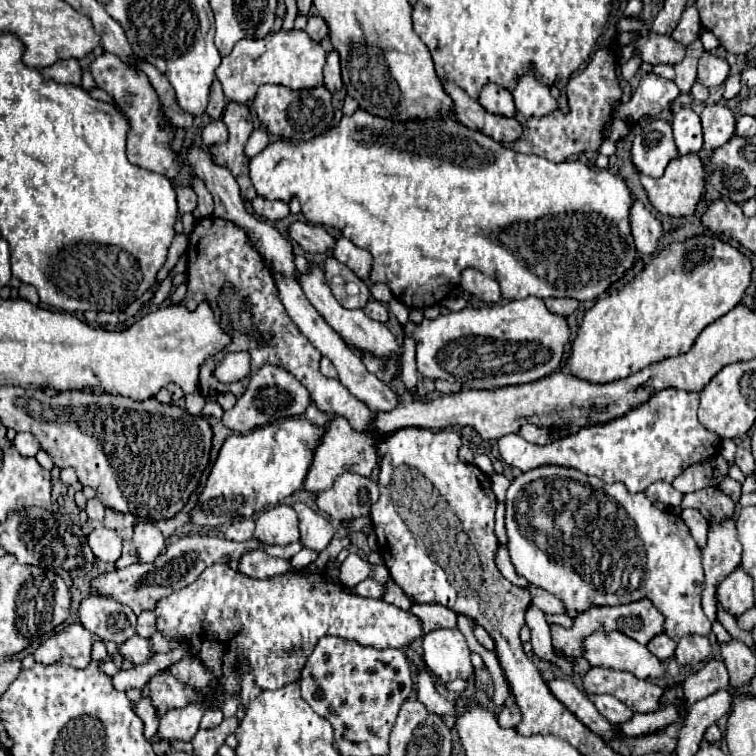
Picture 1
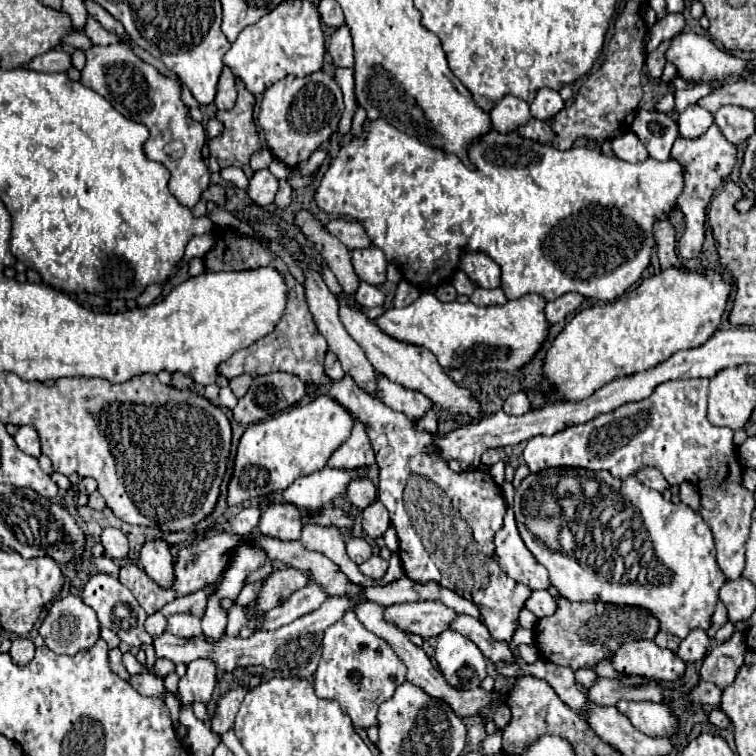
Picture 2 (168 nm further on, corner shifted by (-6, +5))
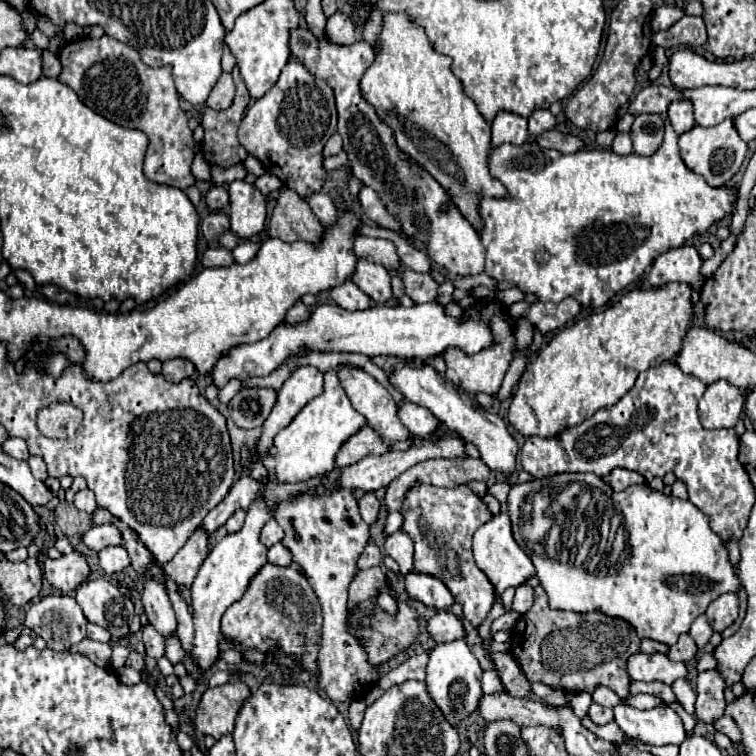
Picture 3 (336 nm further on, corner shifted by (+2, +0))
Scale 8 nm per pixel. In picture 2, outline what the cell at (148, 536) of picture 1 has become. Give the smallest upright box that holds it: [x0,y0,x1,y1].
[140,539,174,589]

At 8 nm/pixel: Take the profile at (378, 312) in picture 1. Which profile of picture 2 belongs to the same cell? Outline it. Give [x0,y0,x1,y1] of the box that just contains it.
[354,283,384,307]

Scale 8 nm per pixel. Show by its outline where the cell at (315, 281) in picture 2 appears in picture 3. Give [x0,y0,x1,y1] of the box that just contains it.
[336,362,410,442]

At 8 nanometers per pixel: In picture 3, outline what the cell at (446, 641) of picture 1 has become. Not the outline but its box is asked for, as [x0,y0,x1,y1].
[426,640,482,726]

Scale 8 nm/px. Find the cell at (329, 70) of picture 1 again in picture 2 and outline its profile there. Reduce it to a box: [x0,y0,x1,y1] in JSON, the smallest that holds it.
[328,25,354,67]

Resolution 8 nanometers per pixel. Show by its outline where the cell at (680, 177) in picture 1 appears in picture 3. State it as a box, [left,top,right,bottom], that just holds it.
[680,120,746,188]

